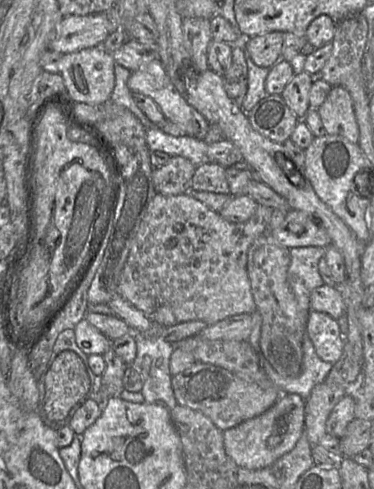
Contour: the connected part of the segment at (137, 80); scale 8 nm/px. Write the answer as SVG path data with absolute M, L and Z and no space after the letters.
M159 58L143 64L139 69L132 72L128 79L128 87L132 93L140 93L153 99L165 119L181 128L185 132L185 136L204 140L210 125L203 115L193 108L179 93Z

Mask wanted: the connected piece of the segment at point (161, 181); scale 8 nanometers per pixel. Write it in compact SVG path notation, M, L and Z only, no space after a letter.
M170 157L168 162L154 168L152 180L156 193L173 196L186 193L191 189L191 182L196 165L184 157Z

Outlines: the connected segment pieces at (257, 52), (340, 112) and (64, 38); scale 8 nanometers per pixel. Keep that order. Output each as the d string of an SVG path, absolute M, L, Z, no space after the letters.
M274 31L251 37L245 44L245 53L259 67L271 68L282 60L284 33Z
M332 86L325 101L317 108L322 124L330 135L339 135L352 143L358 143L357 124L353 100L343 86Z
M105 13L63 16L49 49L61 54L100 45L115 31Z

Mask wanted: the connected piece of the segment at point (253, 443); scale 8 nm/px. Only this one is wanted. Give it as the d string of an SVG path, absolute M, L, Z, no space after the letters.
M283 394L267 411L223 431L226 455L238 466L256 470L269 466L294 448L302 435L305 404L297 394Z

